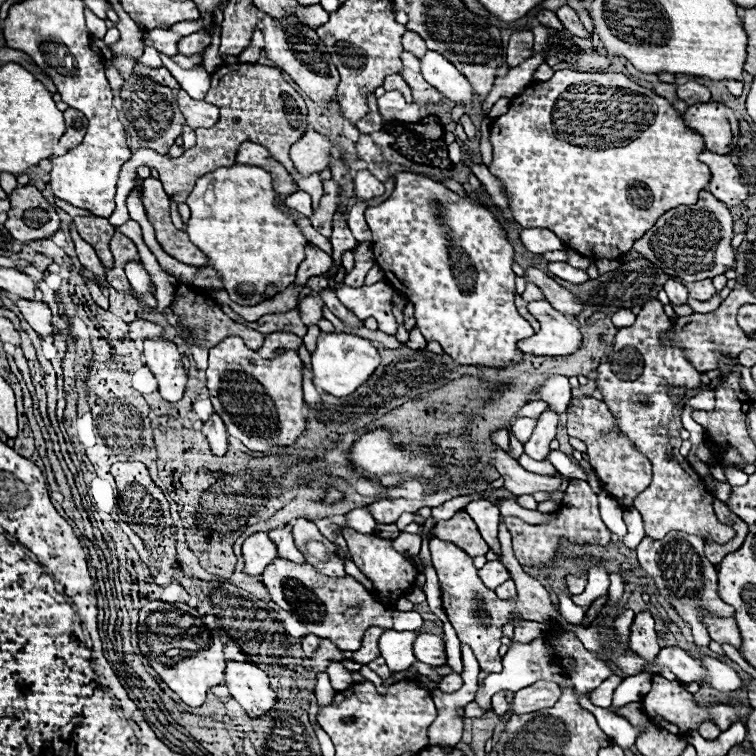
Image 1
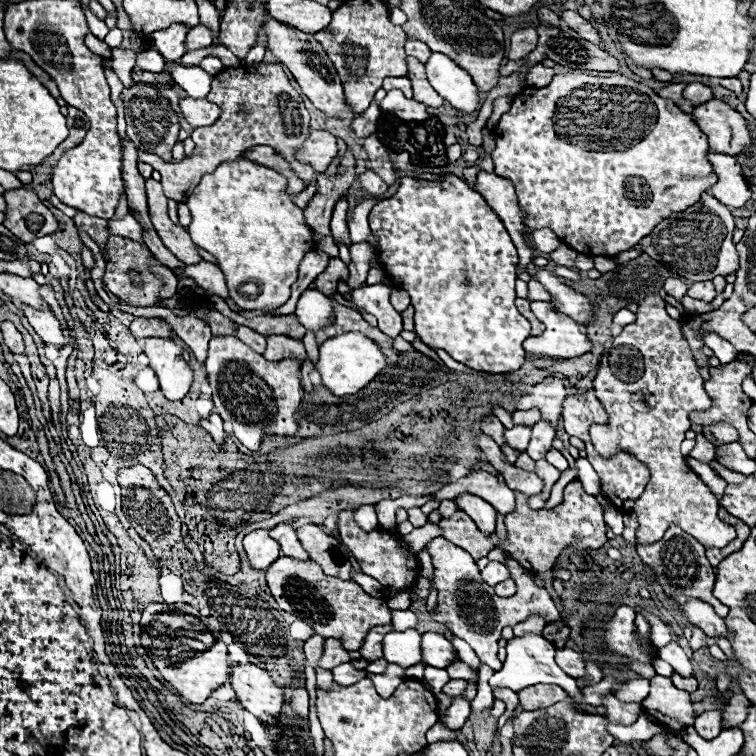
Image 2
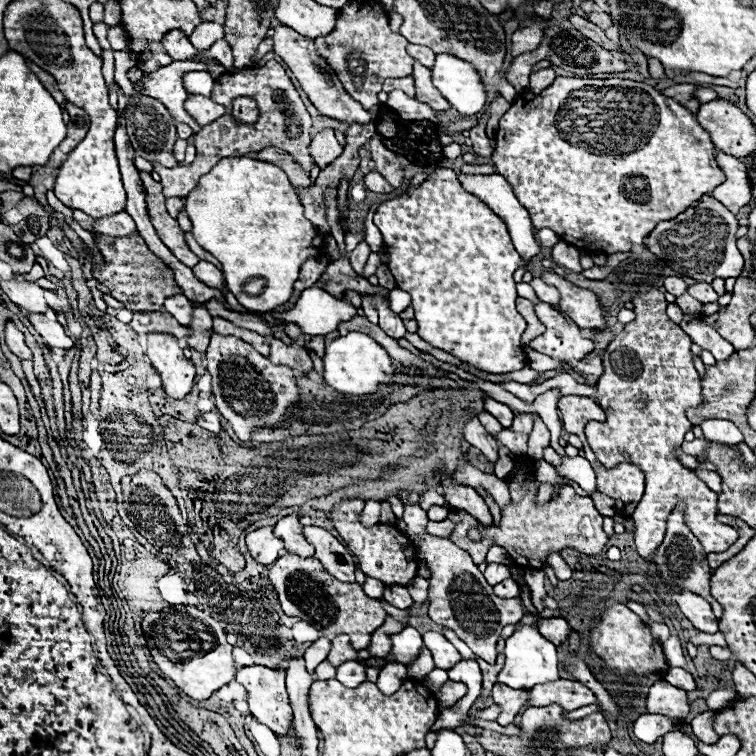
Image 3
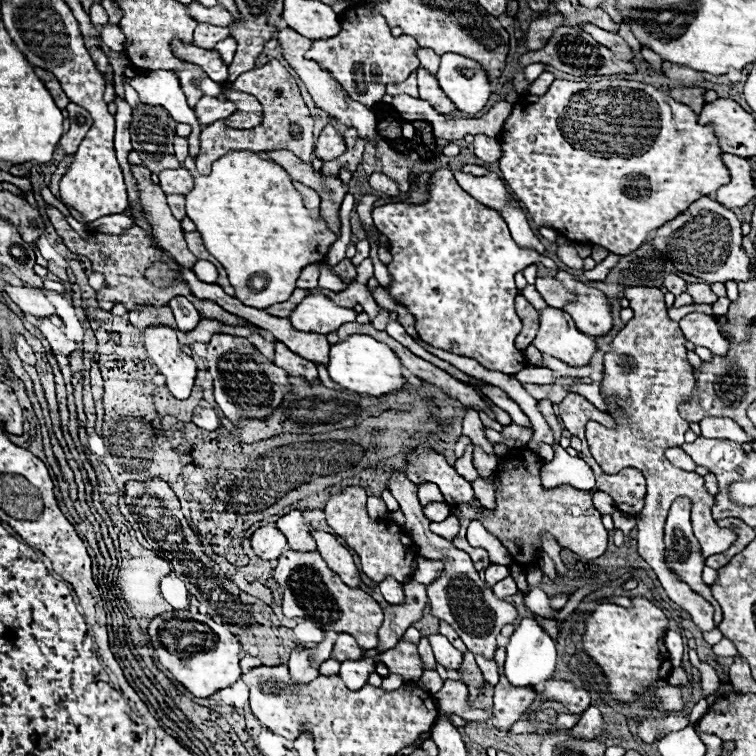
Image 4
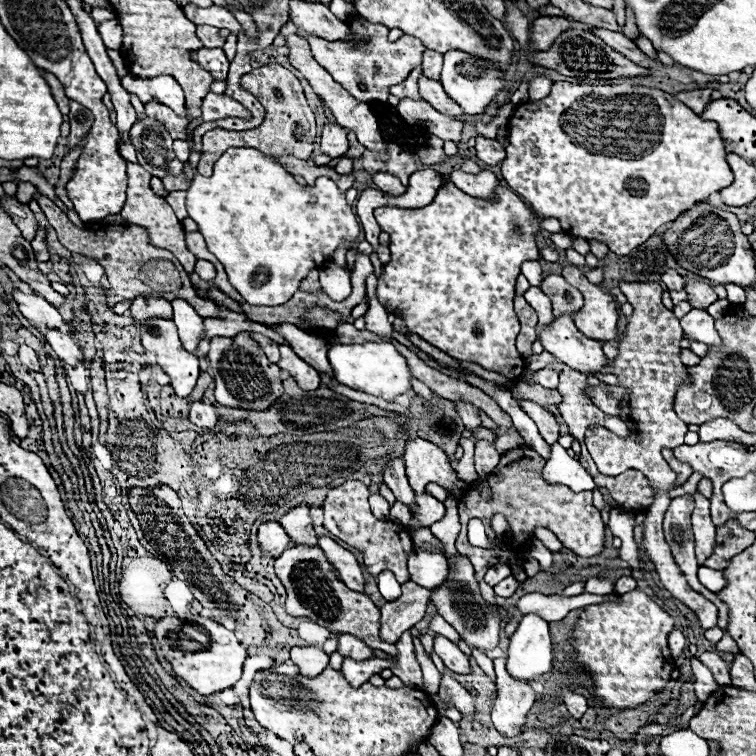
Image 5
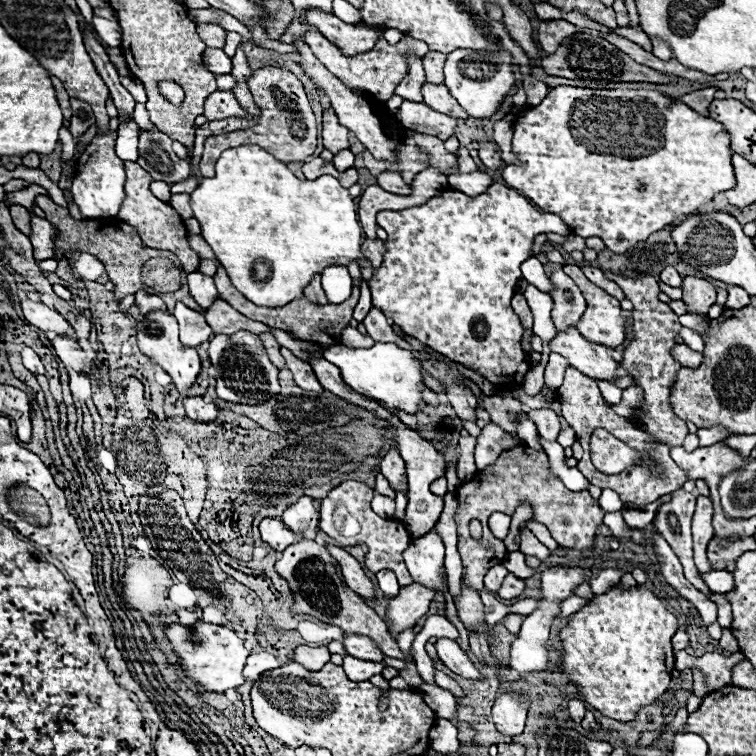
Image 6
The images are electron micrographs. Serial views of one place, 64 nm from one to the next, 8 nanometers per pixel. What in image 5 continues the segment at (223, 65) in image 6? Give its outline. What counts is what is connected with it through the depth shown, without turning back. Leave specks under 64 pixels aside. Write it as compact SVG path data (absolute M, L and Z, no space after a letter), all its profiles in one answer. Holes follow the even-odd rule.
M198 48L196 52L192 52L192 58L198 60L200 66L208 70L214 80L226 80L230 62L220 48Z

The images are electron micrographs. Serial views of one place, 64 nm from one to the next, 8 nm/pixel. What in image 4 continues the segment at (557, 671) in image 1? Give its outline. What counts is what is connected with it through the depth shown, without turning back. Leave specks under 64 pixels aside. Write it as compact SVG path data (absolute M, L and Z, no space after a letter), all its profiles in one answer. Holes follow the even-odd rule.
M522 618L520 626L510 636L506 646L506 662L504 662L504 676L512 686L536 686L546 680L554 678L556 670L556 646L554 640L538 626L538 622L530 618Z

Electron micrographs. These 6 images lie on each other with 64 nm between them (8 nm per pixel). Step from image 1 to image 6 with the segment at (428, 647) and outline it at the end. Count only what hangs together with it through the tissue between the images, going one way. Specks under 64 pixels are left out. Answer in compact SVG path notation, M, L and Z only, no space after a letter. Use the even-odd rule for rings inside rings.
M440 638L436 642L436 650L440 660L456 674L460 674L462 678L480 678L478 668L470 662L470 658L466 656L466 652L458 646L458 642L448 640L448 638Z

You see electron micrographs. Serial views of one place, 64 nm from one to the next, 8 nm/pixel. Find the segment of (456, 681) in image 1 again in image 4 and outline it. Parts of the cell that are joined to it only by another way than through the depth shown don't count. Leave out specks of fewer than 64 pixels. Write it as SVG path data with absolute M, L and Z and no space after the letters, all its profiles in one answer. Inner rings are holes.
M446 680L440 692L436 692L434 696L436 696L436 706L442 714L458 714L464 720L472 720L472 722L492 718L492 710L476 710L470 706L468 688L462 682Z

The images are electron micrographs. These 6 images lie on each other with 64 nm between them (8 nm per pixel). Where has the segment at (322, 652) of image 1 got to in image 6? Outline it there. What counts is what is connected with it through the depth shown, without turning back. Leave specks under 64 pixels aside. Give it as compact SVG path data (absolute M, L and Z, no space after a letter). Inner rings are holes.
M344 636L344 650L350 656L356 656L360 660L380 660L382 662L382 652L368 640L368 636Z

